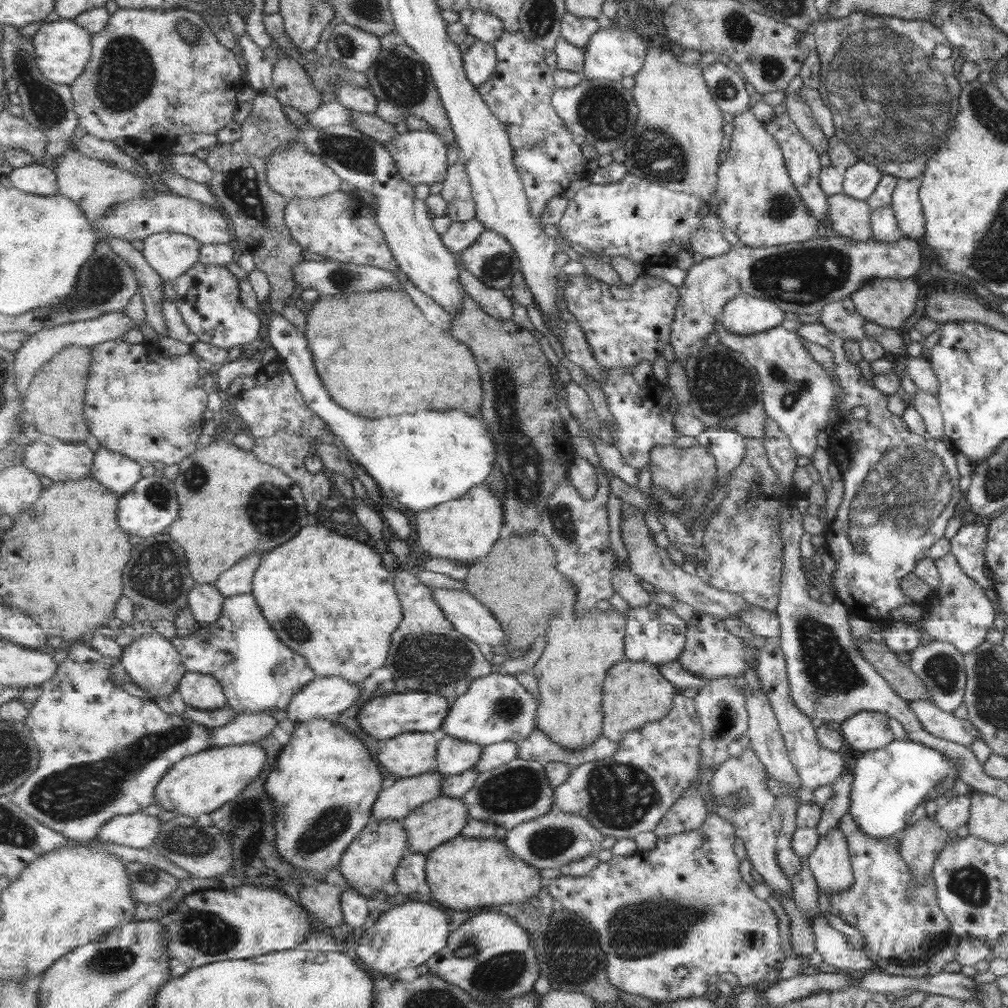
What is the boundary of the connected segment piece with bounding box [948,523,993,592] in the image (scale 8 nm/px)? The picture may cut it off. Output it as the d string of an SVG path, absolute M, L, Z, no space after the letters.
M979 523L961 525L948 540L951 553L963 573L981 589L990 592L993 583L983 575L986 530Z

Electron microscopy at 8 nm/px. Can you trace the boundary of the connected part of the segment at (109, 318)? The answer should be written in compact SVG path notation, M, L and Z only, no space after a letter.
M110 312L104 315L92 318L91 320L73 321L69 324L45 328L32 334L27 343L16 352L16 376L17 390L26 398L26 392L33 383L37 371L49 362L56 354L59 354L68 346L94 347L96 344L107 342L108 340L121 339L126 332L138 328L131 318L125 315L125 312Z

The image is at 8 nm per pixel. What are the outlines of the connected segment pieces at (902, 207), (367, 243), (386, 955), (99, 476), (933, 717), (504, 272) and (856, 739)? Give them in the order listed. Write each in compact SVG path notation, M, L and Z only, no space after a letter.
M920 178L897 179L891 193L890 207L903 238L920 241L925 234L922 208L918 199Z
M338 190L321 198L297 197L286 206L285 222L295 241L311 252L333 261L371 265L396 272L400 268L377 220L378 206L367 204L357 195Z
M412 897L406 903L384 911L377 920L372 920L353 951L365 968L389 977L401 968L425 965L447 946L449 935L451 930L447 912L441 907L435 907L435 903L417 901Z
M99 447L95 452L92 476L116 494L124 495L143 478L143 467L136 460Z
M931 700L906 701L907 708L915 715L921 727L931 736L970 746L973 741L980 740L979 731L969 720L959 720L951 713L939 710Z
M486 230L477 243L462 251L464 267L491 288L503 290L520 271L519 255L499 233Z
M860 711L836 725L837 732L853 750L878 749L894 739L887 725L888 718L878 711Z

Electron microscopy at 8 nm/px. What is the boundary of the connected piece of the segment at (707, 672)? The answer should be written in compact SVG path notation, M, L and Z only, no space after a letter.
M697 613L688 622L687 646L685 652L679 656L685 670L696 672L697 676L707 679L727 675L739 678L747 667L756 665L759 648L755 644L745 647L736 636L725 629L723 620L705 613Z

